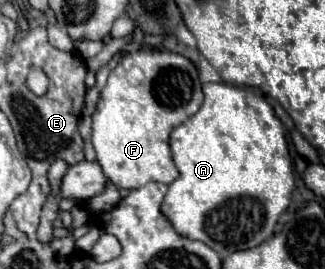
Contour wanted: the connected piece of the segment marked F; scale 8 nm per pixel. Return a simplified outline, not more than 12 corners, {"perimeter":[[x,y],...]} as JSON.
{"perimeter":[[124,55],[92,115],[118,189],[178,177],[170,131],[200,109],[198,69]]}

